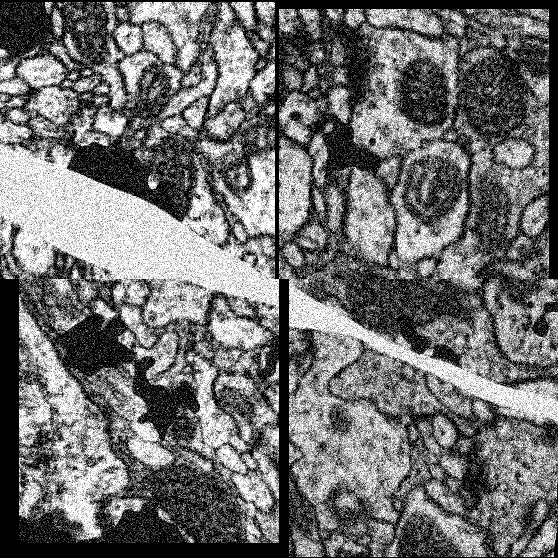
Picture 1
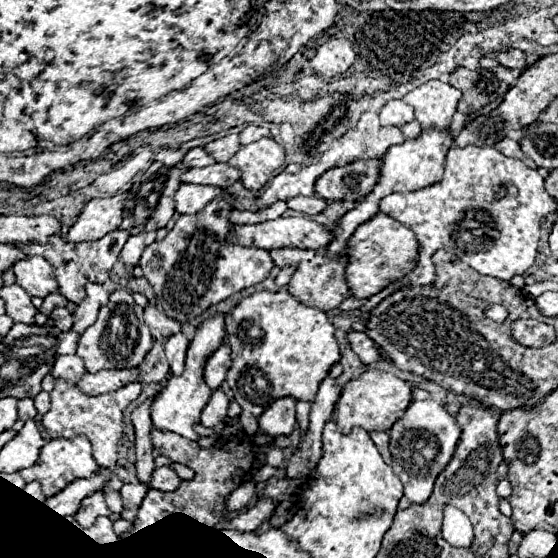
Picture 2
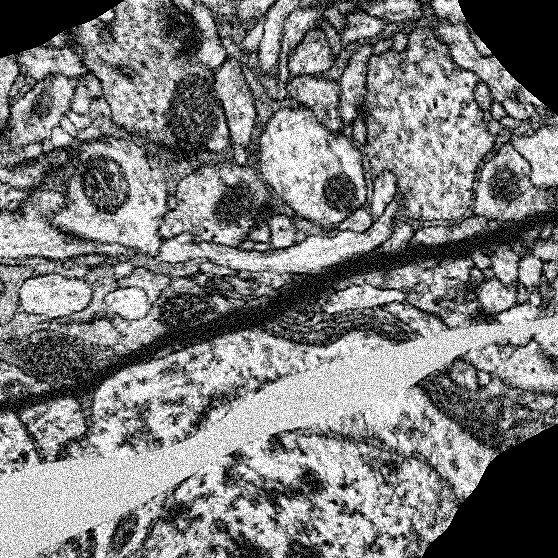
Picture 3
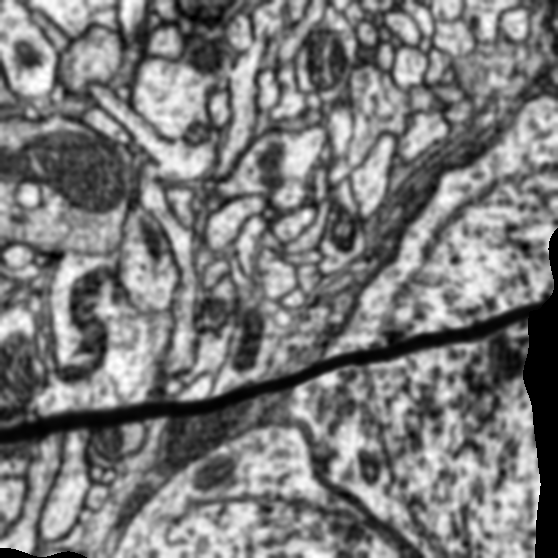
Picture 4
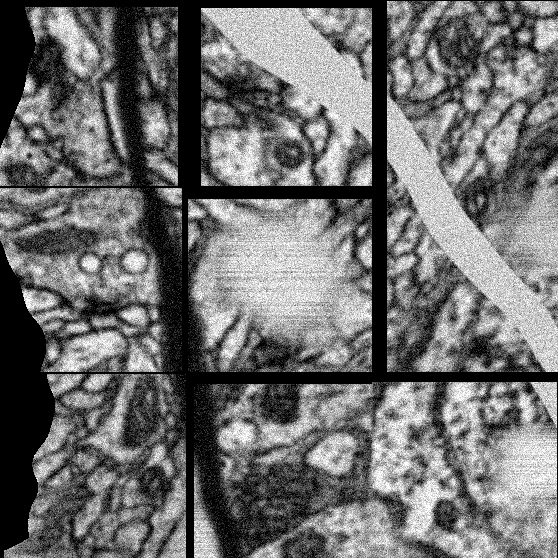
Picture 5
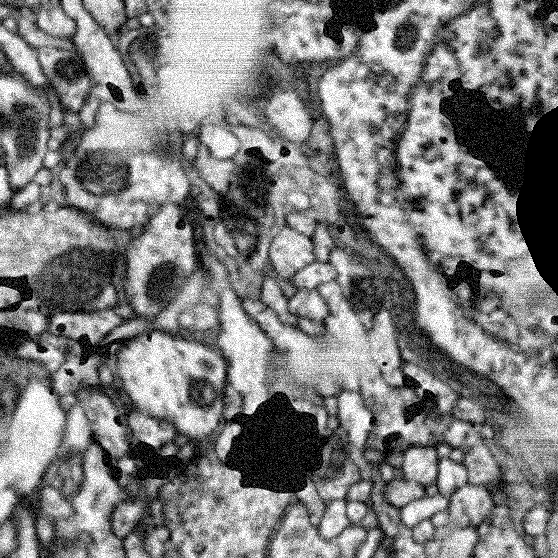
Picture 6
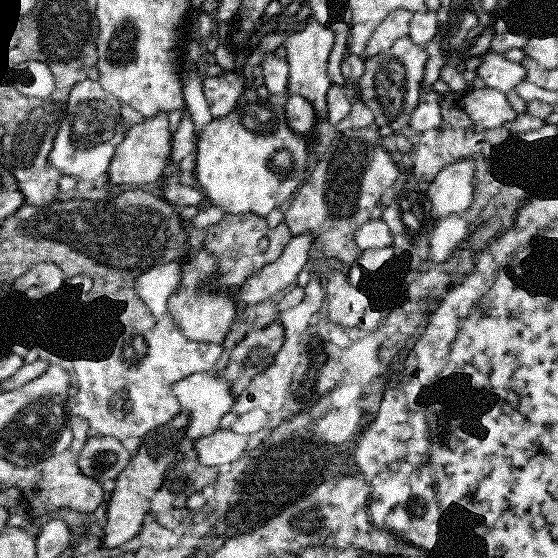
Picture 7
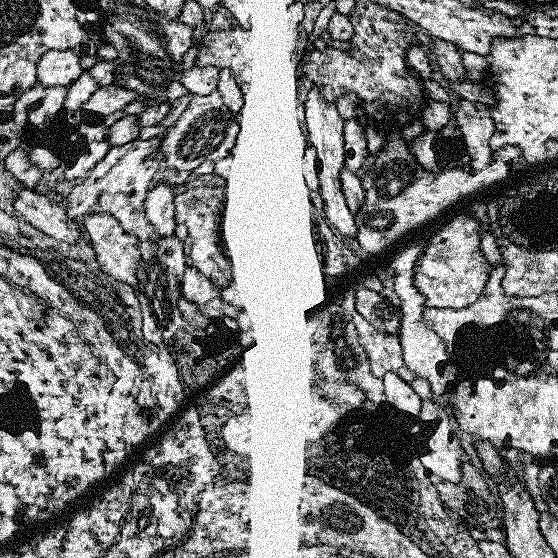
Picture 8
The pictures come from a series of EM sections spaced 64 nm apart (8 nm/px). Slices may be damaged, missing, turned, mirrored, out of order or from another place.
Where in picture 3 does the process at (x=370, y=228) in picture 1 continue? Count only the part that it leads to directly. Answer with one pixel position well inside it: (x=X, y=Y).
(x=313, y=51)

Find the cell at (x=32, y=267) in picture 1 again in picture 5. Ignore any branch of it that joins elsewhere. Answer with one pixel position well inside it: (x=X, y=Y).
(x=500, y=143)

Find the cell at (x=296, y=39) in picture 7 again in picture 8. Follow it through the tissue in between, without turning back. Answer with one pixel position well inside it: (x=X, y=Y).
(x=325, y=128)

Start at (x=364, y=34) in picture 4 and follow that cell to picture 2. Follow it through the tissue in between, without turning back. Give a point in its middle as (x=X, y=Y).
(x=64, y=319)

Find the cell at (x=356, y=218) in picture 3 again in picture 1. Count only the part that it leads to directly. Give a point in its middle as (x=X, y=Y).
(x=223, y=126)

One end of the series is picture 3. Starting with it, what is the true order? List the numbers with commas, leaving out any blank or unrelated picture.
3, 6, 5, 4, 8, 2, 7, 1

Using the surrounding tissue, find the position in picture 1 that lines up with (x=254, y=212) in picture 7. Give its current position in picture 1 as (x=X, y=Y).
(x=259, y=232)

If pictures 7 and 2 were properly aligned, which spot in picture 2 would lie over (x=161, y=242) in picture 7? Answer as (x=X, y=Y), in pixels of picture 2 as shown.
(x=395, y=313)

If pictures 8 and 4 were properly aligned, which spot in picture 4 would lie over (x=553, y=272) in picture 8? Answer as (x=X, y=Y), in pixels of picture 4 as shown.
(x=80, y=232)

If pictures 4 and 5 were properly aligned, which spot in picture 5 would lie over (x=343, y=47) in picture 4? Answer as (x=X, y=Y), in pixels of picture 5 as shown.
(x=476, y=30)

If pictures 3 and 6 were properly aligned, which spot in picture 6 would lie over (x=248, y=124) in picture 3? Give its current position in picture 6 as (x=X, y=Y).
(x=103, y=330)

